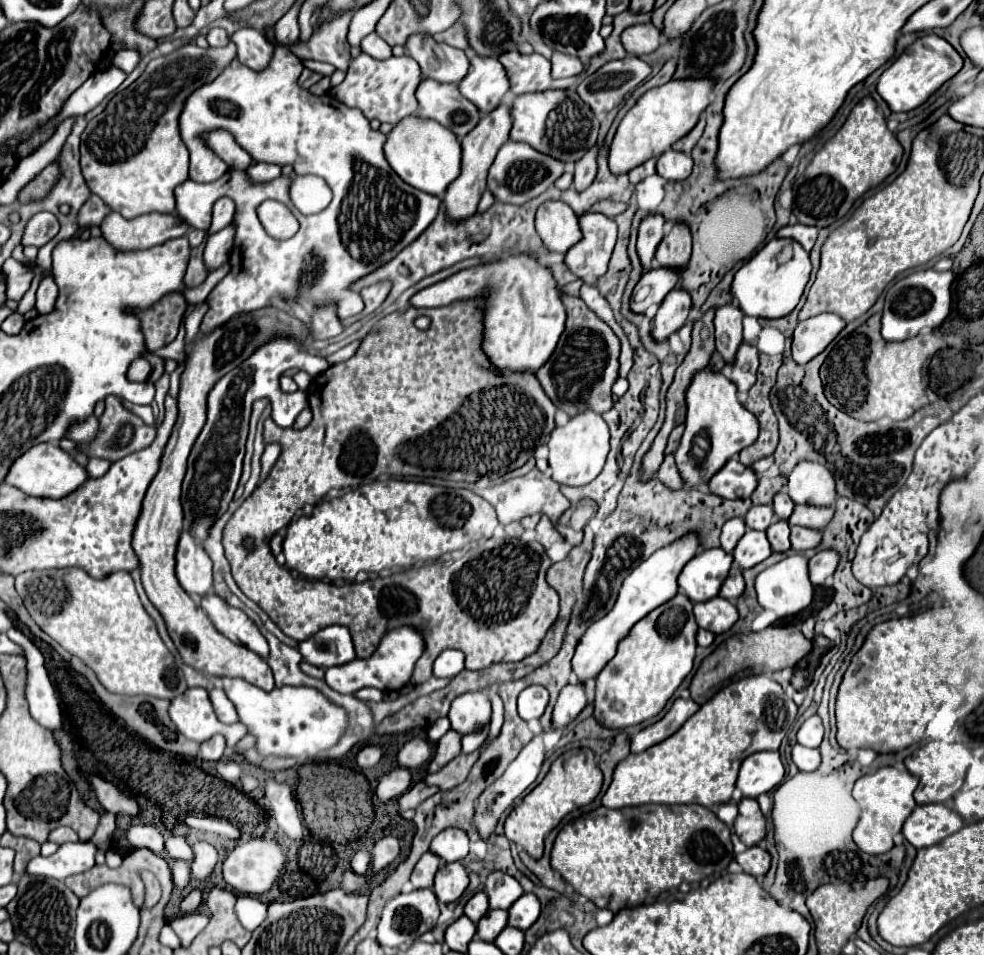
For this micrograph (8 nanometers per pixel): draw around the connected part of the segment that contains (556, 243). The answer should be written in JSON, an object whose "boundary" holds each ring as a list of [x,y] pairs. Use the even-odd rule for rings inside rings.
{"boundary":[[[548,200],[538,206],[536,232],[540,234],[546,248],[564,254],[570,244],[576,244],[580,240],[578,216],[566,202]]]}

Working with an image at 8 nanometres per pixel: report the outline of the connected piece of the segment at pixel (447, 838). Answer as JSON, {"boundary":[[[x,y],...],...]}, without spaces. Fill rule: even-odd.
{"boundary":[[[448,828],[446,832],[440,832],[430,846],[430,852],[440,858],[442,864],[460,862],[468,854],[468,836],[462,830]]]}

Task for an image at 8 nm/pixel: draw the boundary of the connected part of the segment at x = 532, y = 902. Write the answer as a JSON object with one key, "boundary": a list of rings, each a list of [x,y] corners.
{"boundary":[[[524,894],[508,910],[508,926],[518,930],[528,930],[540,916],[540,902],[534,894]]]}

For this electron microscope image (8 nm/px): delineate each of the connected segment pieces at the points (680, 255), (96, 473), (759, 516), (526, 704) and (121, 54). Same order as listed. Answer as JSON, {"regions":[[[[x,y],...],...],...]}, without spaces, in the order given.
{"regions":[[[[676,224],[670,228],[670,232],[664,236],[662,244],[656,252],[656,264],[662,268],[672,270],[684,270],[692,256],[692,240],[690,232],[682,228],[682,224]]],[[[90,458],[86,470],[90,472],[92,478],[100,478],[102,474],[106,474],[110,468],[110,462],[108,460],[102,460],[102,458]]],[[[768,504],[766,506],[754,506],[748,510],[744,520],[746,520],[746,526],[752,530],[766,530],[774,520],[772,506],[768,506]]],[[[528,686],[518,696],[518,714],[522,720],[540,718],[548,704],[548,692],[542,686]]],[[[118,50],[118,52],[114,54],[110,66],[116,66],[116,68],[120,68],[122,72],[130,74],[130,72],[136,68],[138,60],[140,60],[140,56],[138,56],[136,50]]]]}

